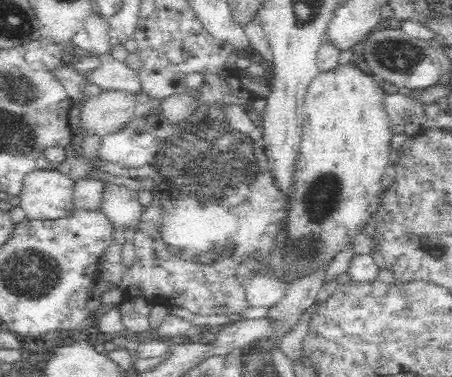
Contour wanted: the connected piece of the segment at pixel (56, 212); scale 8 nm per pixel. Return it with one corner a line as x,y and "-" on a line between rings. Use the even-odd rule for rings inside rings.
36,168
22,176
18,206
33,220
55,220
71,213
73,179
61,172

